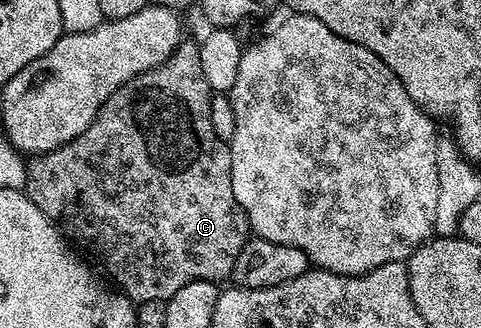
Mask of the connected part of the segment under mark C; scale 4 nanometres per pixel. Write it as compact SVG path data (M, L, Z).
M184 39L168 60L161 62L153 70L135 76L125 86L121 86L101 106L97 118L73 142L65 142L52 152L43 152L40 156L30 157L27 165L26 194L31 201L55 223L68 241L74 242L84 253L92 252L103 263L103 268L116 280L124 296L128 296L136 305L154 299L167 301L181 286L198 280L226 281L233 270L233 262L237 262L237 254L247 245L249 225L245 210L237 202L233 194L233 178L231 177L231 149L228 141L217 138L213 130L213 122L209 118L209 106L212 98L209 82L205 82L205 74L201 74L201 54L199 44Z

